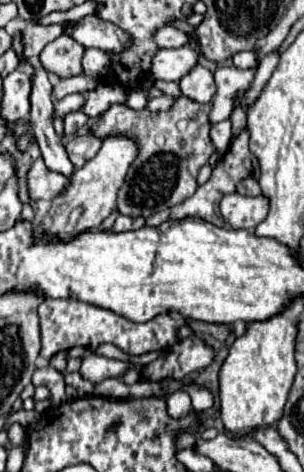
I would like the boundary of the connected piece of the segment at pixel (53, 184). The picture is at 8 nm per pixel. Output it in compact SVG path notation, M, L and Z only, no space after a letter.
M42 156L32 162L26 180L28 180L28 194L32 200L52 200L68 184L68 178L56 176L56 172L48 172Z

